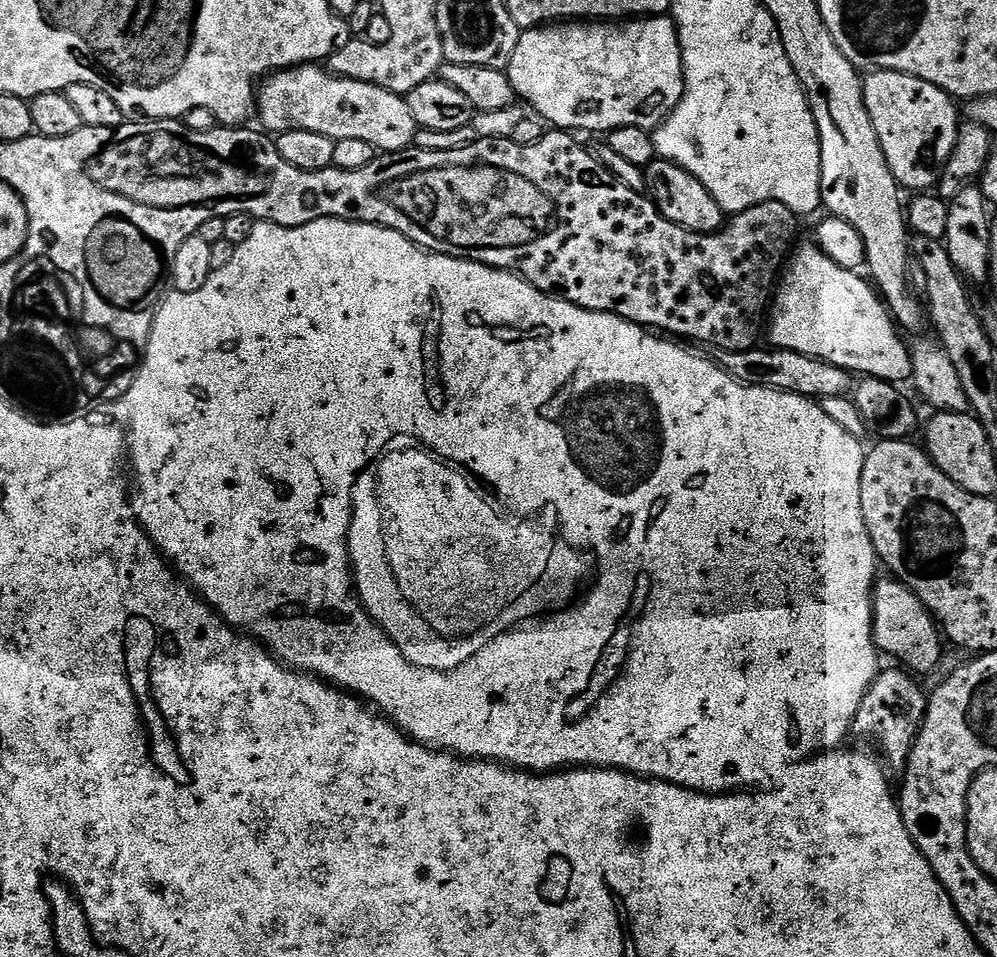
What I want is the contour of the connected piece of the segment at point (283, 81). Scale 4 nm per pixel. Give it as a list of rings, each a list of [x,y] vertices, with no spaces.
[[[302,64],[298,68],[286,68],[283,72],[271,73],[258,88],[258,120],[259,116],[265,124],[263,127],[272,134],[290,130],[314,130],[314,134],[322,134],[334,141],[355,138],[370,142],[370,146],[374,146],[380,154],[402,152],[413,147],[418,131],[416,119],[414,114],[410,114],[410,106],[405,97],[373,84],[334,76],[327,67],[314,64]]]

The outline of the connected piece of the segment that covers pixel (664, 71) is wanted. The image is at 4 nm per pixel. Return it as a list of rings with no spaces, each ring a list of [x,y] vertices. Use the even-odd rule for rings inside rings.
[[[668,14],[649,16],[647,18],[628,18],[623,22],[553,22],[547,26],[529,28],[521,31],[520,41],[518,46],[514,46],[514,54],[510,58],[506,71],[517,97],[521,101],[525,100],[523,103],[529,109],[532,107],[537,112],[533,113],[541,121],[547,122],[549,125],[552,123],[551,127],[553,129],[571,130],[576,134],[581,134],[580,132],[601,132],[601,134],[607,134],[626,126],[655,130],[680,105],[680,99],[684,96],[684,63],[682,62],[680,29],[677,28],[675,20]]]

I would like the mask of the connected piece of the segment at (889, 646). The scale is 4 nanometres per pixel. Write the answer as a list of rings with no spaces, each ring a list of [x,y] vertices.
[[[895,578],[877,579],[872,589],[872,640],[881,653],[893,656],[905,669],[916,674],[935,670],[942,655],[942,632],[932,613],[906,585]]]

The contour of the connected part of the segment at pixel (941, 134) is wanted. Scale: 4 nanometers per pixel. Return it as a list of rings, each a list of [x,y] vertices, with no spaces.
[[[869,72],[863,81],[866,110],[870,114],[870,122],[874,122],[882,154],[886,154],[886,162],[897,184],[901,189],[908,191],[909,188],[912,194],[924,194],[935,189],[944,173],[944,165],[956,149],[956,139],[960,136],[962,116],[960,120],[956,113],[957,101],[938,86],[901,72]]]

